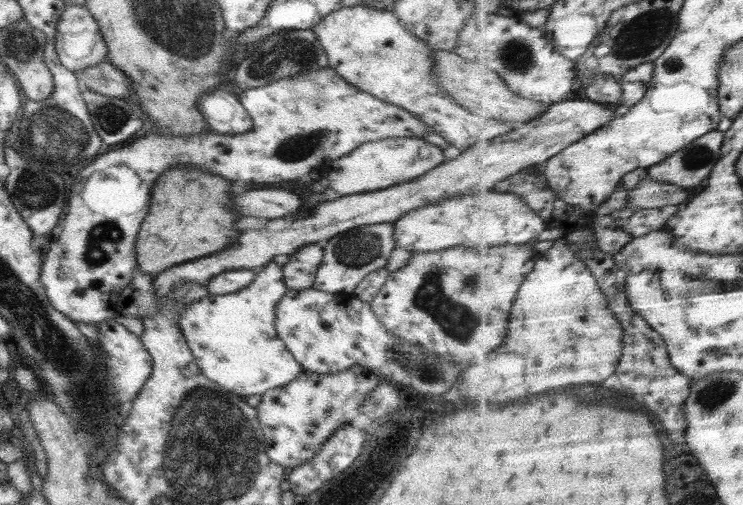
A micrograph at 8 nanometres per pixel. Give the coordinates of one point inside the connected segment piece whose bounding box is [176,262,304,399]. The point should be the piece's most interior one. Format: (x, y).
(232, 337)

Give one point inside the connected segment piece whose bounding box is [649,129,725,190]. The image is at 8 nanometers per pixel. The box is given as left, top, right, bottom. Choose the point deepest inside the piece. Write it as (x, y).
(692, 167)

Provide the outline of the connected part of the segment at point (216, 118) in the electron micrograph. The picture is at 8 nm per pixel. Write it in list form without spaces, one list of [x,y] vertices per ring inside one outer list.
[[[222,89],[206,92],[196,105],[213,132],[238,136],[252,130],[252,117],[232,93]]]

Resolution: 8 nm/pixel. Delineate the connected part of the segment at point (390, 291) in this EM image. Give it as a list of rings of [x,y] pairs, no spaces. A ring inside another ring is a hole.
[[[534,242],[526,243],[523,245],[502,245],[495,247],[482,247],[476,248],[468,247],[464,245],[458,245],[442,250],[432,252],[415,252],[411,253],[408,264],[404,264],[398,270],[387,273],[384,285],[380,287],[380,290],[376,293],[376,297],[369,303],[369,307],[374,314],[382,321],[382,325],[392,331],[394,335],[398,335],[400,339],[404,341],[410,341],[414,345],[424,347],[424,351],[434,351],[434,353],[450,359],[452,362],[470,362],[479,360],[482,356],[494,356],[495,350],[498,350],[507,340],[509,334],[508,326],[510,326],[510,314],[512,314],[512,308],[514,308],[517,299],[519,298],[520,289],[524,282],[527,281],[528,276],[534,272],[536,268],[536,262],[539,261],[539,254],[534,247]]]

